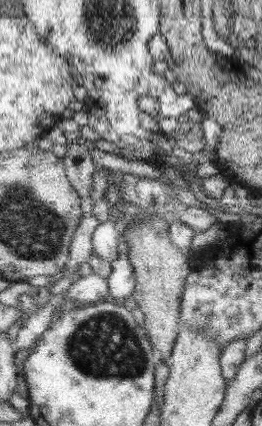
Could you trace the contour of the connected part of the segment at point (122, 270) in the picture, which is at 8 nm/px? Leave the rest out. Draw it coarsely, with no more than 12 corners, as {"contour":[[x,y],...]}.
{"contour":[[127,239],[108,278],[112,300],[134,295],[137,279]]}

